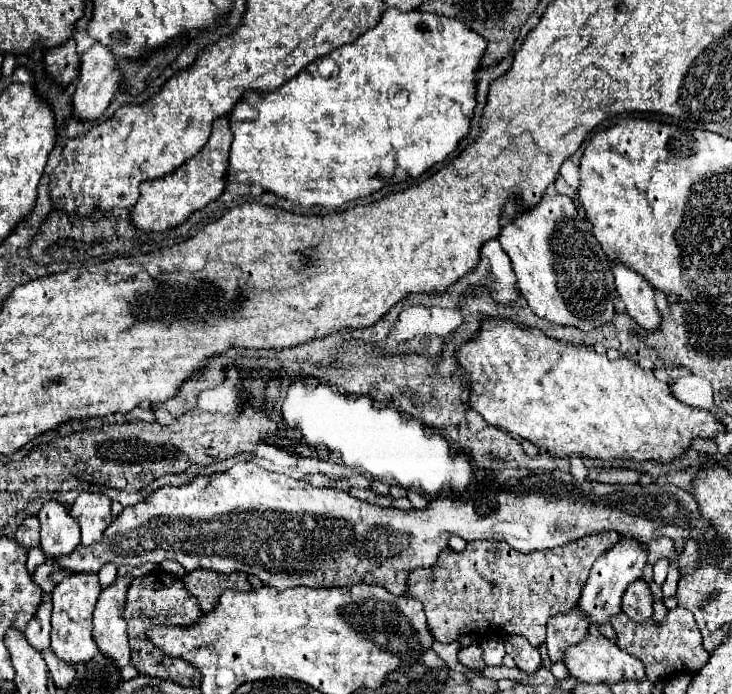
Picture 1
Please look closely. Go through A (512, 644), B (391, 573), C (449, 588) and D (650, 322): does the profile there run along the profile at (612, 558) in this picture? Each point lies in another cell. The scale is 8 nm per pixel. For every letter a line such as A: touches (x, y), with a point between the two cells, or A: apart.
A: apart
B: touches (632, 538)
C: touches (591, 568)
D: apart

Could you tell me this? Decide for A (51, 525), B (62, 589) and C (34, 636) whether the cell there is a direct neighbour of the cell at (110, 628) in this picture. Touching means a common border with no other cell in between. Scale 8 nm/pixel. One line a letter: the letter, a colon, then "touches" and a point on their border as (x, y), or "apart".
A: apart
B: touches (92, 622)
C: apart

